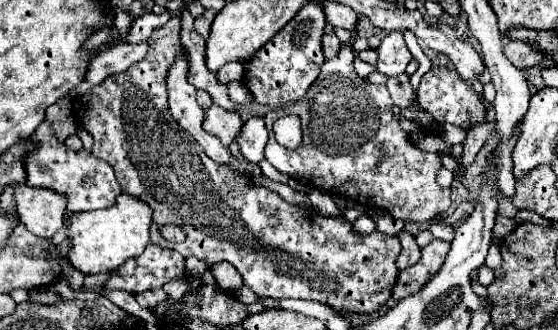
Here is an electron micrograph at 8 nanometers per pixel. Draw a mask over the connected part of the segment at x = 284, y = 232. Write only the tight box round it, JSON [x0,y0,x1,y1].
[75,16,401,314]

